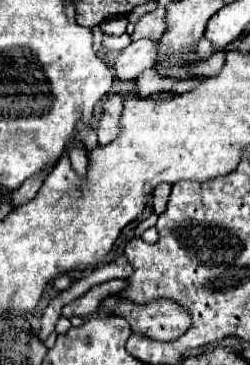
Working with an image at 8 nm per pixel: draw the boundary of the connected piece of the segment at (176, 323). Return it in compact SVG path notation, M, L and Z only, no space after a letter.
M109 295L101 301L101 307L107 315L127 319L133 333L155 341L175 341L191 327L187 309L171 299L155 299L145 305L135 305L117 295Z

